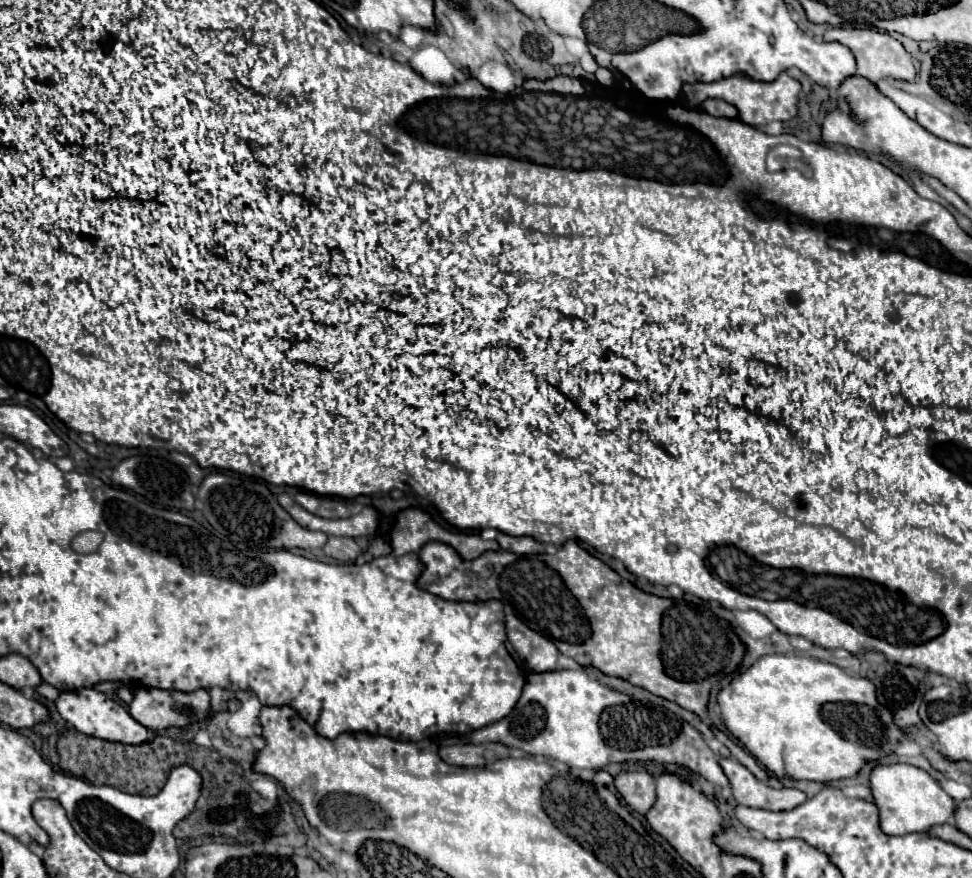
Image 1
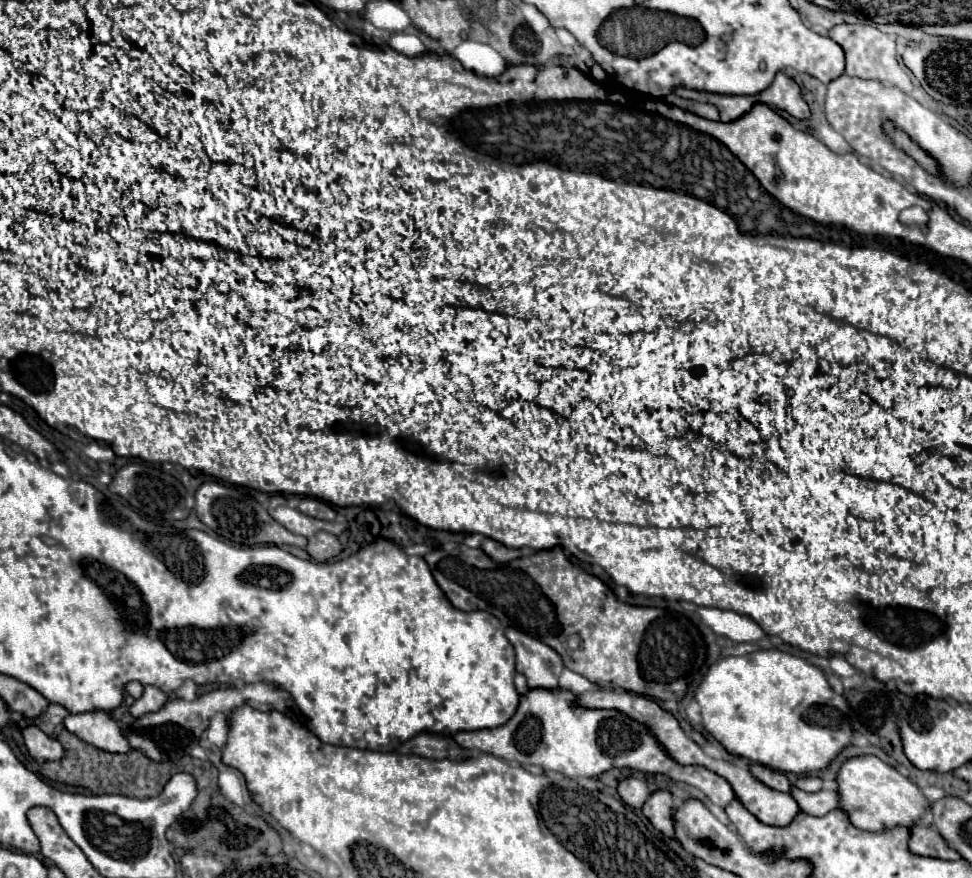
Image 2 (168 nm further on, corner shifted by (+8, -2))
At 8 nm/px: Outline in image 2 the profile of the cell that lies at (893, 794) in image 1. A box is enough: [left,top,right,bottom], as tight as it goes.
[836,755,928,831]

